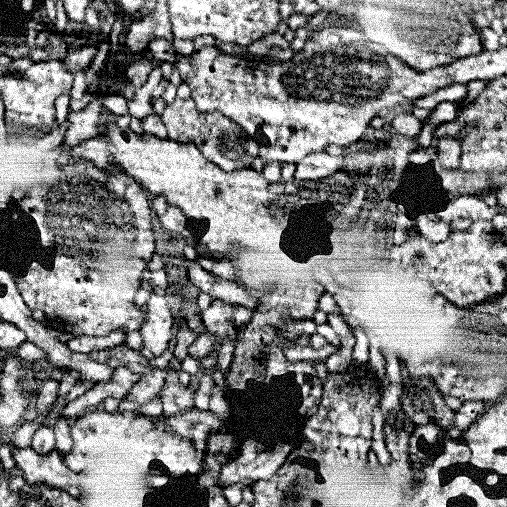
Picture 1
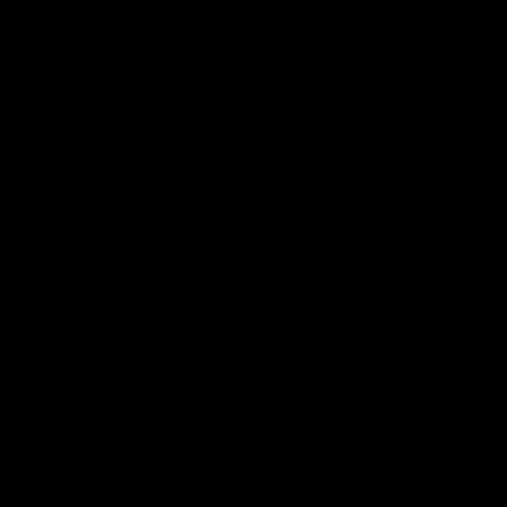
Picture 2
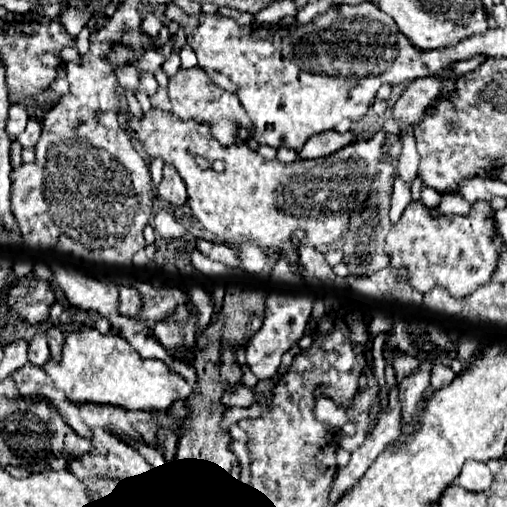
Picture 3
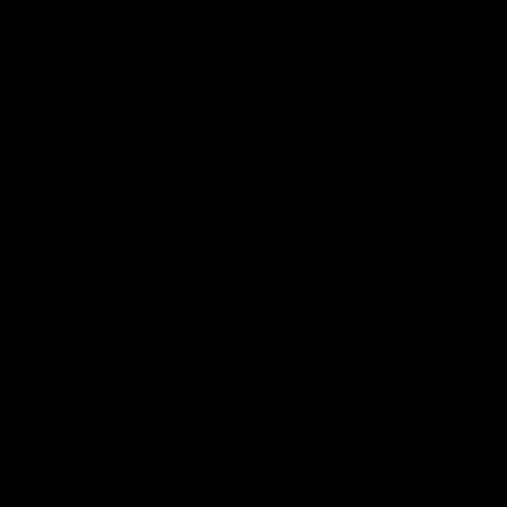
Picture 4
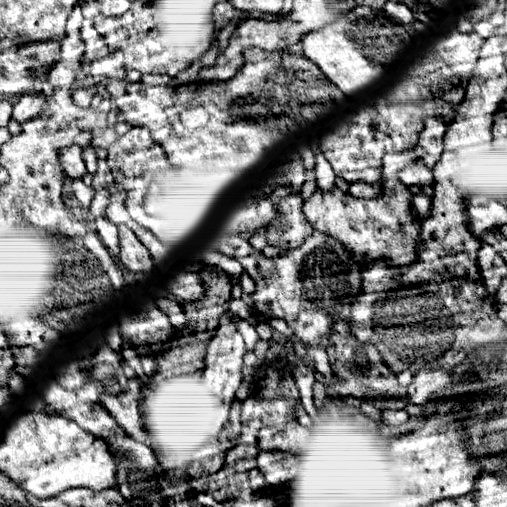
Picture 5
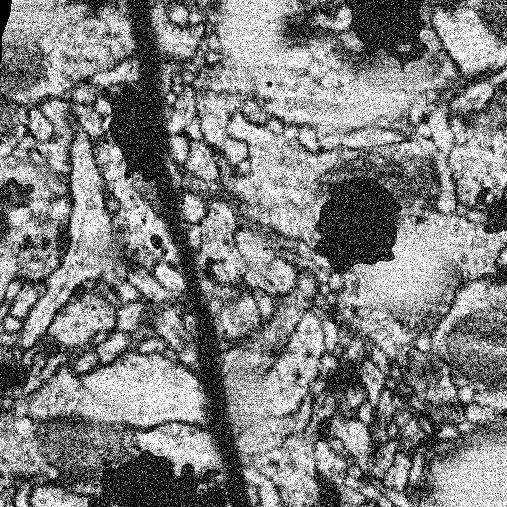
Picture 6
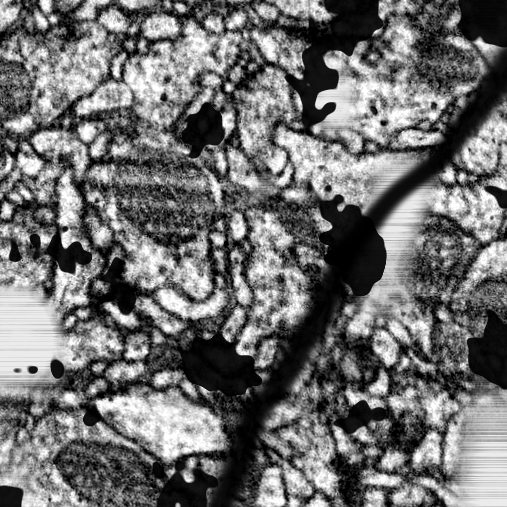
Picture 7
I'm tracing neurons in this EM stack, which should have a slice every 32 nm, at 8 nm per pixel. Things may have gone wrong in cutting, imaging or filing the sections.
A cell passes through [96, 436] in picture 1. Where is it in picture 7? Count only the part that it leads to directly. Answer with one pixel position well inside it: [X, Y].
[166, 423]

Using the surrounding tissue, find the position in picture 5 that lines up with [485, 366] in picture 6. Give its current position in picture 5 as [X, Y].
[418, 347]

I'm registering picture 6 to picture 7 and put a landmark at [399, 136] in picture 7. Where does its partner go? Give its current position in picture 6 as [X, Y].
[357, 132]

